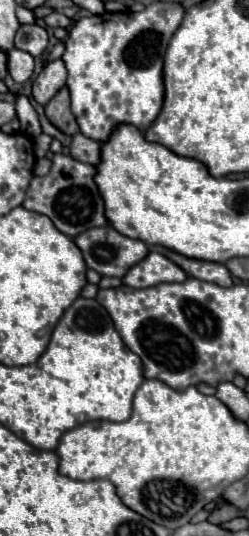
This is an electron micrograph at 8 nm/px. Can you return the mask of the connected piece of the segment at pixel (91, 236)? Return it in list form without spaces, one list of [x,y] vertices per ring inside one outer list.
[[[112,226],[90,228],[90,232],[78,234],[74,242],[82,250],[86,266],[102,276],[122,278],[150,252],[142,240],[128,238]]]

